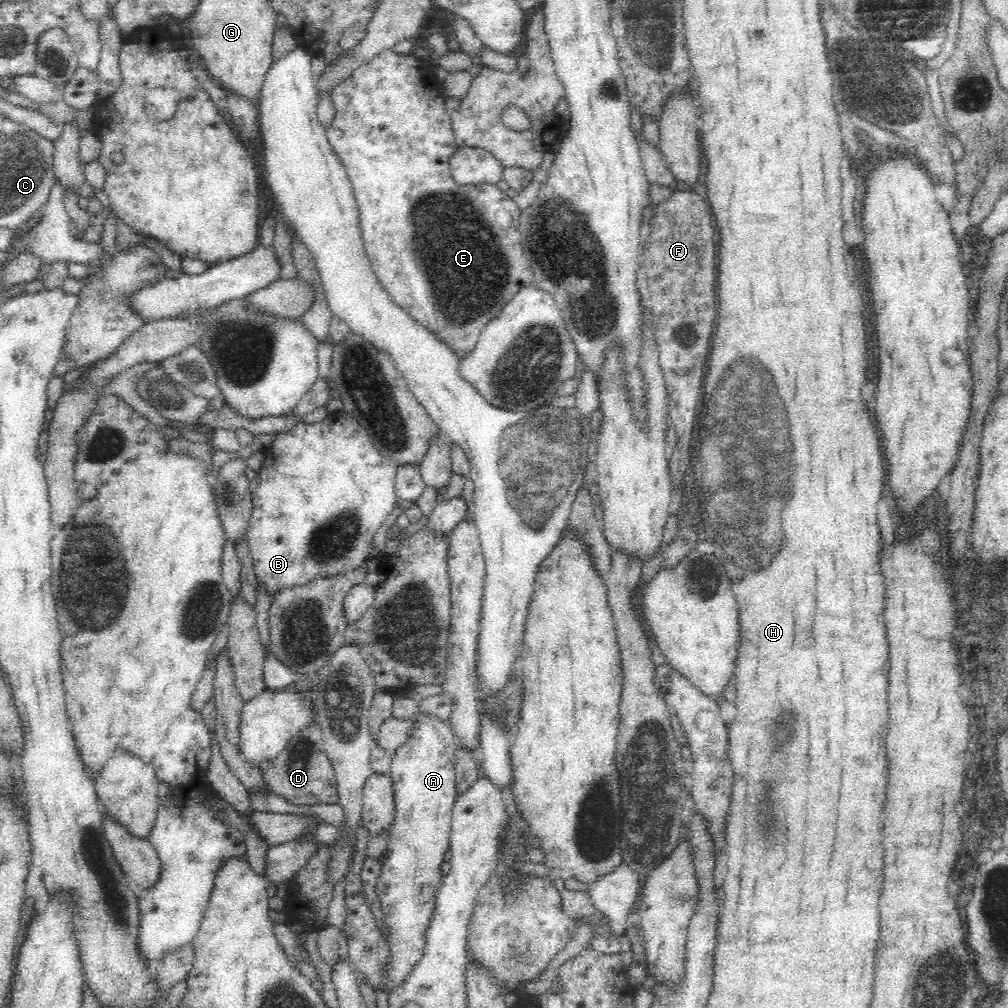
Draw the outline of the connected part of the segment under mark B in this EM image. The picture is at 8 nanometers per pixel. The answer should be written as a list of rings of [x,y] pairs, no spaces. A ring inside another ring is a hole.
[[[342,410],[333,415],[327,415],[323,420],[315,424],[302,422],[294,426],[292,430],[276,433],[274,442],[266,451],[272,454],[273,472],[269,473],[266,480],[262,478],[262,482],[259,482],[259,485],[253,490],[253,511],[247,532],[247,543],[253,558],[257,581],[263,583],[270,594],[274,594],[282,586],[304,584],[305,581],[312,580],[316,576],[334,576],[334,574],[348,572],[348,570],[360,565],[362,561],[370,559],[369,549],[372,538],[398,502],[395,491],[395,476],[400,464],[376,450],[372,441],[369,440],[363,425],[350,412]]]

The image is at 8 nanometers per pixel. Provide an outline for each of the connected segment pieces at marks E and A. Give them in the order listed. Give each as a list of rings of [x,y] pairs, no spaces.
[[[392,49],[382,50],[378,56],[370,58],[364,64],[353,69],[350,77],[342,79],[332,90],[332,100],[336,109],[336,118],[327,126],[327,137],[336,155],[346,168],[348,179],[354,187],[357,205],[360,212],[360,227],[364,248],[382,289],[392,298],[392,301],[405,310],[418,324],[424,325],[436,335],[440,342],[448,345],[460,359],[466,359],[472,349],[478,344],[480,333],[484,327],[495,319],[504,305],[523,288],[524,284],[532,282],[532,268],[526,260],[521,244],[519,221],[521,210],[512,198],[499,190],[496,185],[462,185],[452,177],[452,156],[459,149],[456,144],[452,119],[447,111],[447,99],[442,93],[442,82],[434,74],[434,65],[426,66],[424,60],[412,54],[401,54]]]
[[[426,713],[416,714],[419,717],[419,727],[415,728],[406,743],[395,749],[395,755],[391,757],[390,776],[395,794],[395,819],[390,828],[390,840],[382,855],[380,874],[374,888],[383,916],[382,960],[380,976],[377,977],[380,982],[377,986],[380,991],[388,994],[407,979],[423,958],[427,930],[431,926],[432,918],[436,916],[436,895],[443,879],[439,866],[444,862],[444,853],[450,848],[453,806],[458,796],[455,782],[458,745],[449,723],[445,724],[441,719]]]

